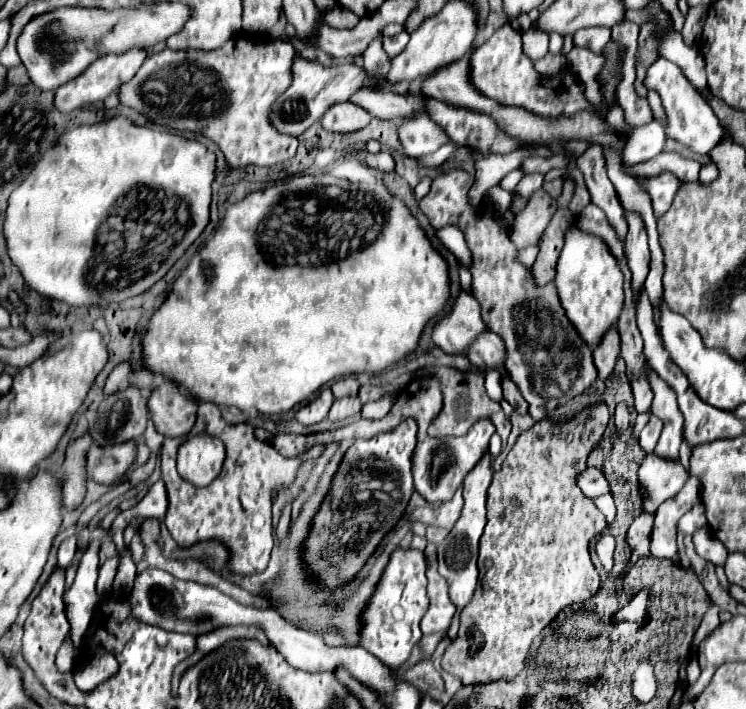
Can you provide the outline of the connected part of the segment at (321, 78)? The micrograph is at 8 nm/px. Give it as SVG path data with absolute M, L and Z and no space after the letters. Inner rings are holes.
M298 56L292 62L292 82L290 82L288 90L272 104L270 122L280 134L298 138L314 122L320 122L330 106L346 102L348 96L352 96L352 92L356 92L356 88L360 88L360 84L364 84L364 82L366 82L366 70L362 70L356 64L324 68L316 62L308 62Z

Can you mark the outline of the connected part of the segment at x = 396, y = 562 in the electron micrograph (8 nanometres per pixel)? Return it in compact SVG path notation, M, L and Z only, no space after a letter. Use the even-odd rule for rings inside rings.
M396 550L384 570L384 576L376 588L376 594L372 596L368 610L364 612L362 620L364 620L364 628L360 634L360 644L362 648L366 648L372 656L376 656L382 664L386 666L400 666L408 660L412 648L414 648L414 640L416 644L422 638L420 632L420 620L428 610L428 596L426 596L426 562L424 562L424 554L418 550Z

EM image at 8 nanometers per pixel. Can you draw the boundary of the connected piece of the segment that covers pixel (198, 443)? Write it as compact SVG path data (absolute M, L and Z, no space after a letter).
M209 435L188 438L178 450L178 472L196 488L208 486L220 474L223 461L224 443Z

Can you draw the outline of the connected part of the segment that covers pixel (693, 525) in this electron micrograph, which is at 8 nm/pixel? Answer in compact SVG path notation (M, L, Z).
M700 506L700 514L696 514L696 516L682 516L682 520L678 524L678 530L684 532L686 536L690 536L704 524L706 524L706 516L704 516L704 508Z

